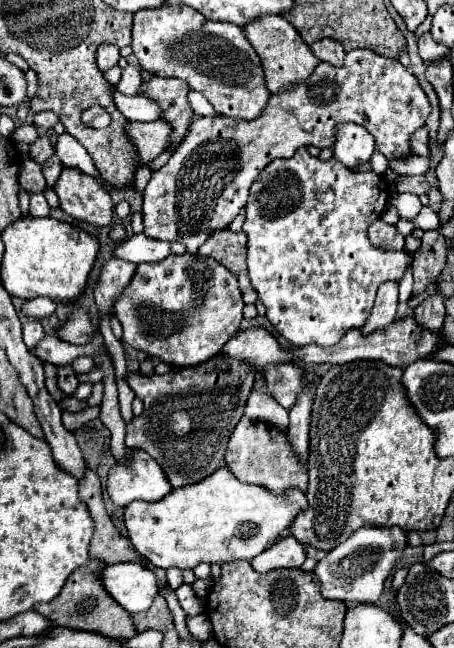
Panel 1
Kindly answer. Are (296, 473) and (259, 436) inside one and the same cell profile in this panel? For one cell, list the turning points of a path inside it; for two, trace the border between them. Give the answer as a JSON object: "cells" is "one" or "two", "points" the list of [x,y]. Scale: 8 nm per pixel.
{"cells":"one","points":[[273,460]]}

